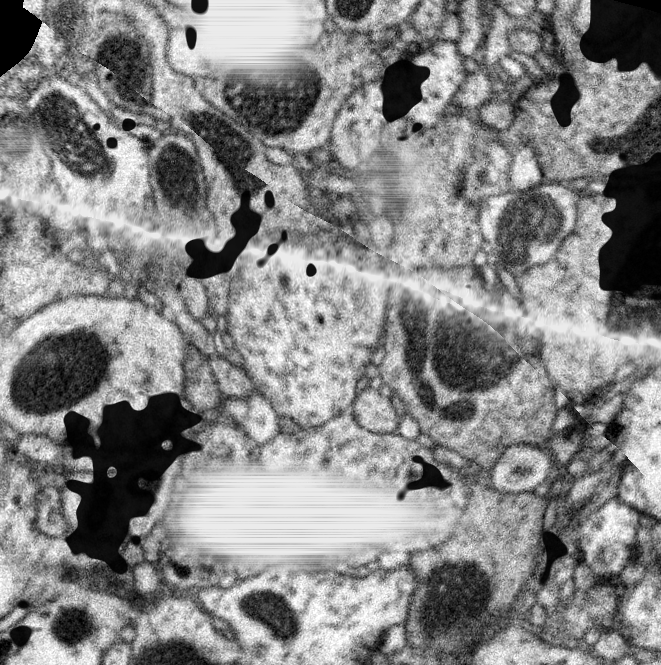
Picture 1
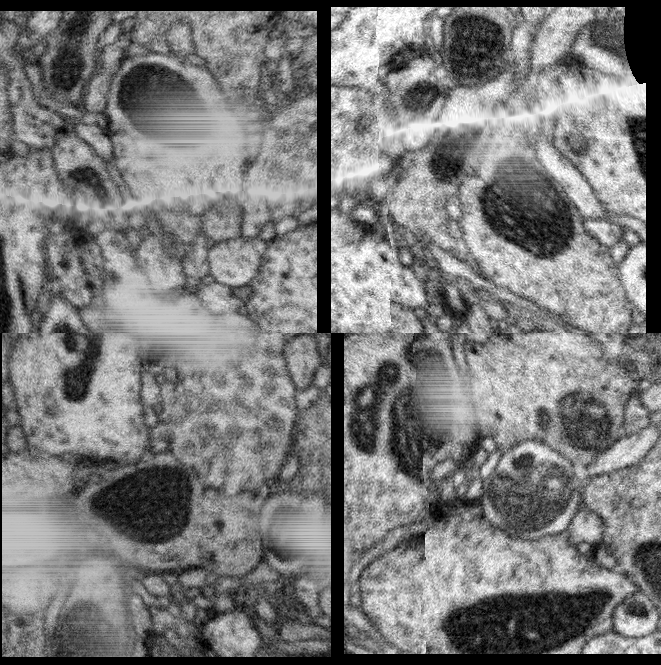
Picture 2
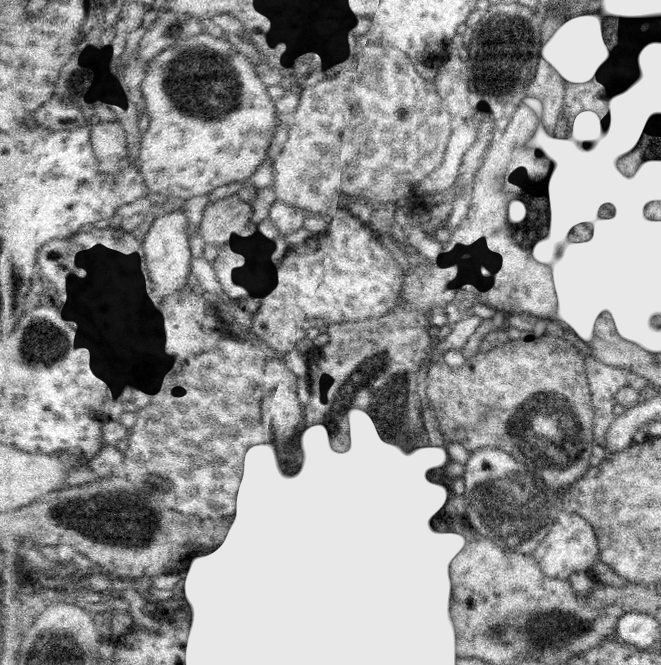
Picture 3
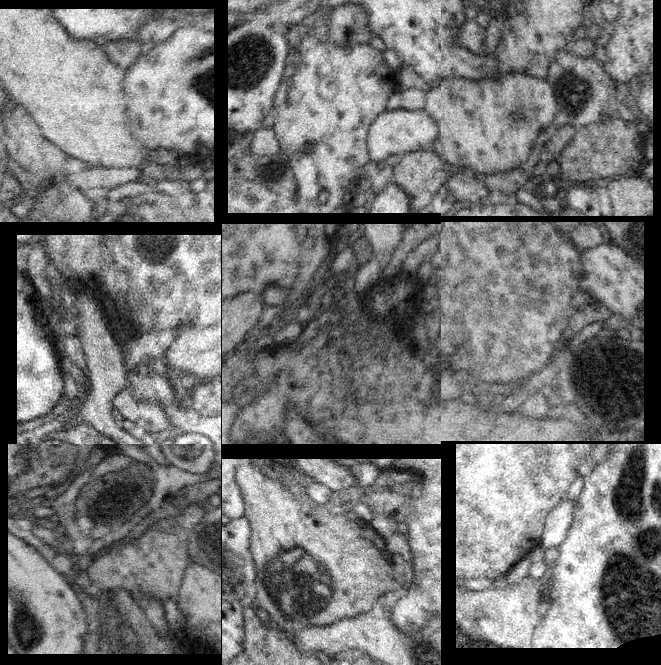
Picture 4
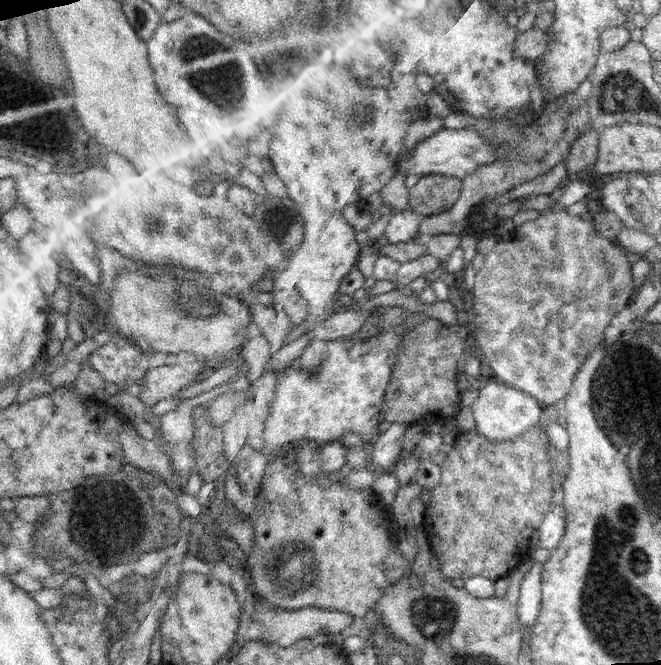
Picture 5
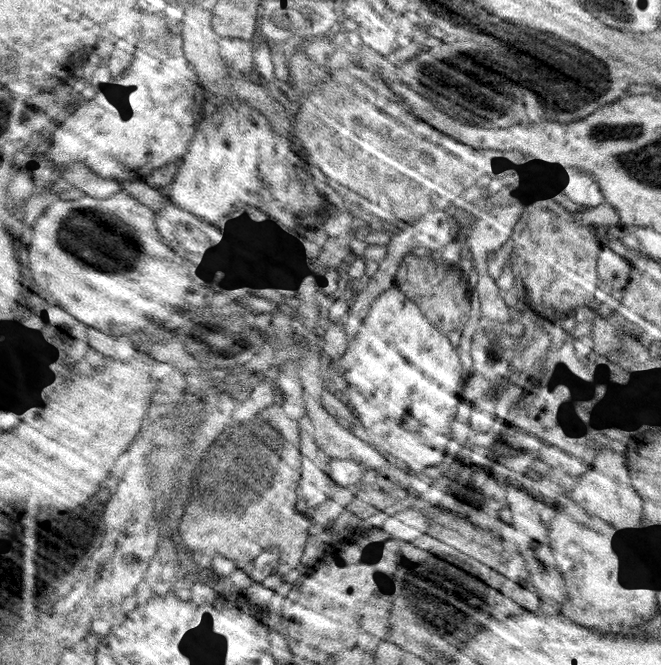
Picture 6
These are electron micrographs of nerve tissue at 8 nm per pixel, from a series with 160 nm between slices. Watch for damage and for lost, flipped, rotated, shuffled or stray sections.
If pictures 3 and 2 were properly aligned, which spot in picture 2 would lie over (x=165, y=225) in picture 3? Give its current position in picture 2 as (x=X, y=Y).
(x=163, y=225)

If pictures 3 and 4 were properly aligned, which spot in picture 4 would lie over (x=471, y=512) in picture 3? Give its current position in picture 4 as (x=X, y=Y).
(x=199, y=511)

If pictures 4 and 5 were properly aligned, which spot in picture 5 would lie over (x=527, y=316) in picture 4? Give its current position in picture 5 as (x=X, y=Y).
(x=566, y=323)

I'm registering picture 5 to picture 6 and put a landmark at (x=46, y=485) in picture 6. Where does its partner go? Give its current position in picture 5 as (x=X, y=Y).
(x=106, y=106)

